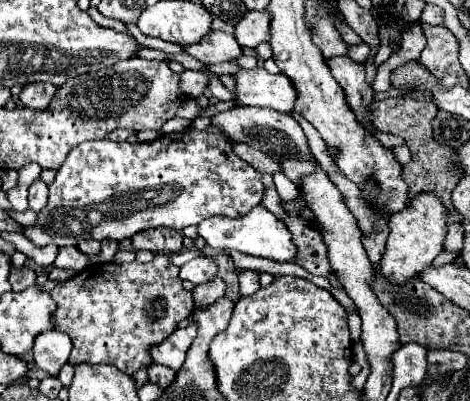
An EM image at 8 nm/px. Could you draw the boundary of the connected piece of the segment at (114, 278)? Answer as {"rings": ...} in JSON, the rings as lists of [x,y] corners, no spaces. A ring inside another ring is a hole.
{"rings":[[[157,253],[157,255],[153,257],[153,261],[149,261],[149,263],[133,261],[133,263],[97,263],[97,265],[89,265],[87,269],[83,269],[81,273],[77,273],[75,277],[71,277],[69,281],[59,283],[59,285],[51,291],[51,297],[53,297],[53,301],[57,303],[57,309],[55,309],[55,315],[53,315],[53,317],[55,317],[55,321],[53,321],[53,323],[55,323],[55,329],[57,329],[57,331],[65,331],[65,333],[71,337],[71,341],[73,341],[73,351],[71,351],[69,361],[71,361],[73,365],[77,365],[77,363],[109,363],[109,365],[115,365],[117,369],[121,369],[123,373],[129,373],[129,375],[133,375],[139,367],[151,365],[149,347],[161,343],[167,335],[171,335],[171,333],[177,329],[177,323],[183,321],[183,319],[187,319],[187,317],[191,315],[191,311],[193,311],[193,295],[191,295],[191,291],[187,291],[187,289],[181,287],[179,267],[175,267],[175,265],[169,261],[169,257],[163,255],[163,253]]]}

